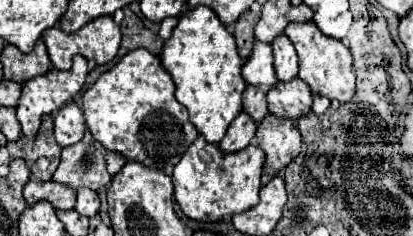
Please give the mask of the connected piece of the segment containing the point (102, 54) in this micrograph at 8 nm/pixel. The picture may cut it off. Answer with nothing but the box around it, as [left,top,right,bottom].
[44,16,120,70]

